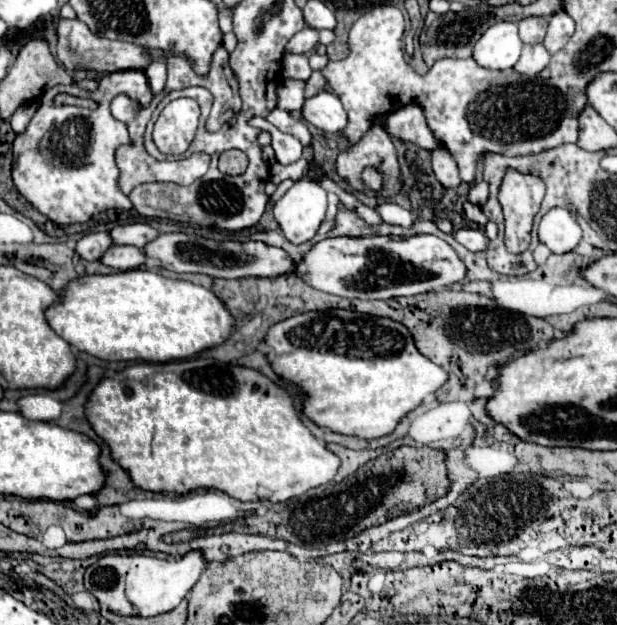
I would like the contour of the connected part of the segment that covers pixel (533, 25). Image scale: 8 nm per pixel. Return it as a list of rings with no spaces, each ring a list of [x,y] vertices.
[[[531,16],[519,22],[519,36],[527,44],[537,44],[547,34],[547,20],[543,16]]]

